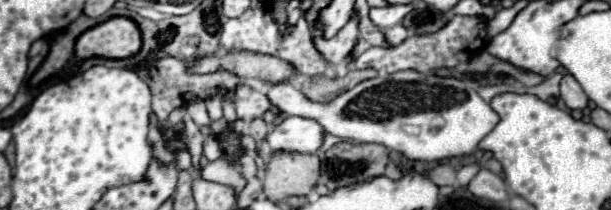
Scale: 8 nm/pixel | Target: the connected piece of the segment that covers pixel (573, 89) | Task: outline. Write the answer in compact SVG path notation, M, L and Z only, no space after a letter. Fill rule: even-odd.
M565 73L561 79L561 97L569 109L581 109L581 111L587 107L587 101L589 101L581 85L569 73Z

